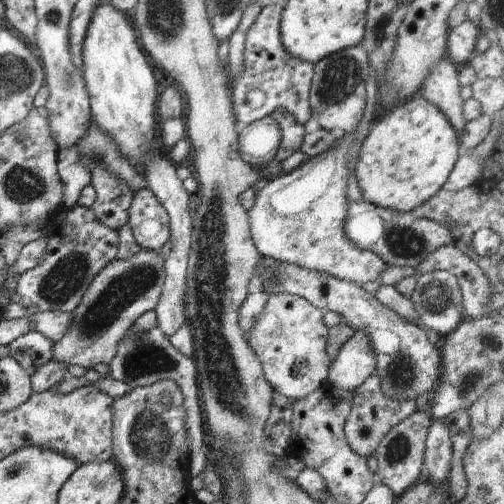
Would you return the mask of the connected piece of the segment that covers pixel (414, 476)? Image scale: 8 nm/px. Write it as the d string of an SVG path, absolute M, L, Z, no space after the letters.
M424 410L414 411L412 415L399 422L377 446L375 456L378 463L377 477L379 484L386 485L399 497L418 480L425 461L425 440L431 425L431 415Z

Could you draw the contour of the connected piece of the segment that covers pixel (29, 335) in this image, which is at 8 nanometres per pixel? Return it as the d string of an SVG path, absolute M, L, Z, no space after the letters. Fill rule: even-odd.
M38 331L27 332L6 346L9 354L23 369L32 372L53 360L53 342Z

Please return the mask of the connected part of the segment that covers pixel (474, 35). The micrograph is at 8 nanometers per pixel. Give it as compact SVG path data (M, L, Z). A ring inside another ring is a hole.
M470 19L451 27L447 34L449 58L454 63L468 64L476 53L474 47L481 32L480 27Z

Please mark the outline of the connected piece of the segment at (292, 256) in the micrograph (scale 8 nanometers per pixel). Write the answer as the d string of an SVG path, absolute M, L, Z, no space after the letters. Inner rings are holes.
M342 132L338 139L322 154L309 158L290 172L281 172L268 178L268 184L257 192L254 206L247 211L252 240L258 252L264 257L290 263L311 271L329 274L342 280L352 281L359 285L370 280L379 280L388 267L385 262L370 251L360 250L348 240L345 231L349 200L347 199L347 182L350 176L351 160L348 150L354 144L355 132Z

